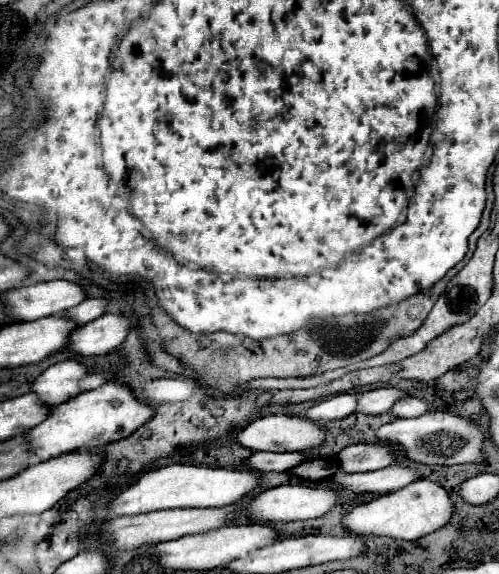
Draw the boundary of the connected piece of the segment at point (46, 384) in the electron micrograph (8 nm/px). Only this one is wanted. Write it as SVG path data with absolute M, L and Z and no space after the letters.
M68 358L62 362L56 362L54 366L50 366L48 370L44 370L32 390L50 406L58 406L74 396L78 396L80 390L80 380L86 378L90 374L90 368L76 360L76 358Z

